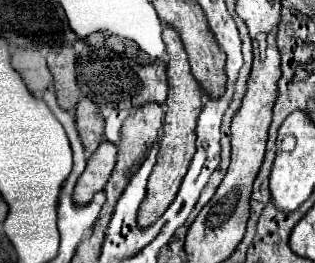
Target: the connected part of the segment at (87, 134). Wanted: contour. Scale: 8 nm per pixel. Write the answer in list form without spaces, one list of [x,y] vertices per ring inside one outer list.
[[[82,99],[76,107],[76,125],[84,149],[94,153],[104,137],[104,117],[90,99]]]

